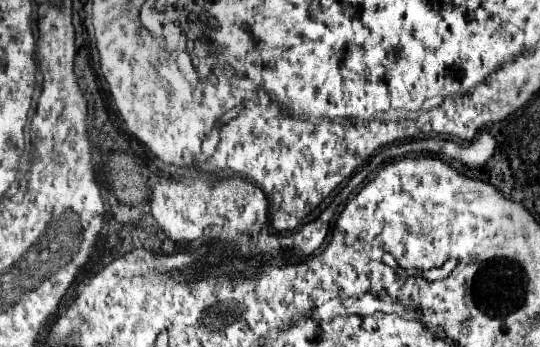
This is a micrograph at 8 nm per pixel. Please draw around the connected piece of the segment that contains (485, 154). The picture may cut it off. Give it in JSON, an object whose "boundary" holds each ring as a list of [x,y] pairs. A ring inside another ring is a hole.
{"boundary":[[[482,131],[476,137],[476,141],[472,141],[466,147],[462,147],[462,145],[448,147],[444,157],[446,159],[458,159],[468,167],[482,167],[494,155],[494,149],[496,149],[496,139],[488,131]]]}

